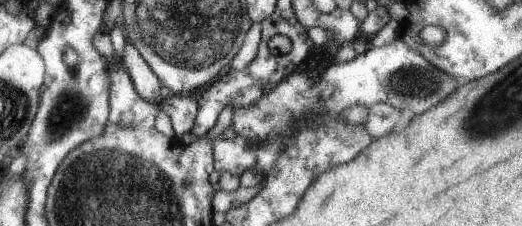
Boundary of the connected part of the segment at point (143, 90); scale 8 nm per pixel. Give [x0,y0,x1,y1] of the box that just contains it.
[120,43,161,103]

